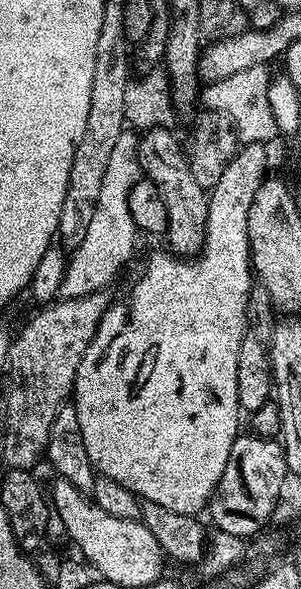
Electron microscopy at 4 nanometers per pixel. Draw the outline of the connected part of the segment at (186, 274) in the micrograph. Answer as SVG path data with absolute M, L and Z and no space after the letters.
M237 149L236 157L222 172L222 180L210 191L208 208L208 237L204 239L204 248L195 260L178 256L167 249L160 250L148 258L148 267L140 274L140 279L132 286L128 300L132 310L117 310L116 305L109 305L108 311L102 316L94 340L90 340L90 348L86 348L86 356L82 364L78 364L76 385L74 387L74 405L78 412L78 421L82 423L82 440L86 440L86 452L90 452L92 467L101 478L109 478L122 488L134 492L137 498L145 502L153 502L162 508L170 508L174 512L200 512L211 502L212 494L220 479L220 470L226 468L228 447L234 444L236 435L241 433L236 401L236 385L238 384L238 368L236 367L236 348L244 339L246 333L246 296L254 285L252 259L248 252L246 223L254 192L260 187L256 178L265 178L261 170L252 170L248 166L248 156Z

